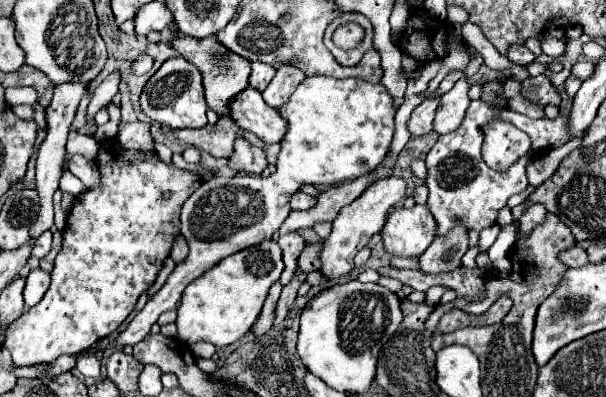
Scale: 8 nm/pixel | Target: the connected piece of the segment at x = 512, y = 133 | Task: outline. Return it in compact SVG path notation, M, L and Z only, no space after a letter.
M490 122L484 132L484 162L488 162L492 170L508 170L518 158L522 158L530 150L528 134L512 124Z

